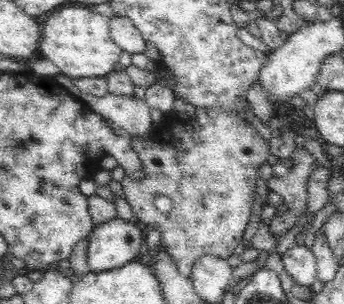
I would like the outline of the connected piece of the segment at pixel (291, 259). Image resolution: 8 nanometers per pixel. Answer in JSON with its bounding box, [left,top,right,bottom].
[281,246,316,287]

